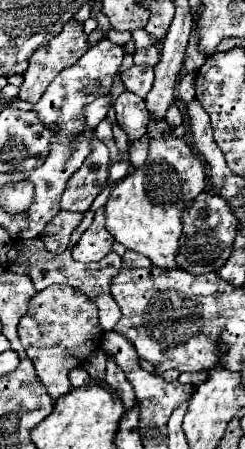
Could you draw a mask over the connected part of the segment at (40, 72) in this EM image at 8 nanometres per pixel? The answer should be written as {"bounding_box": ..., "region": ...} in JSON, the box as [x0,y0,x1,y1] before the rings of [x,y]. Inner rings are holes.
{"bounding_box":[19,20,89,102],"region":[[[69,20],[69,22],[63,26],[63,30],[61,30],[61,34],[59,34],[57,38],[53,38],[53,40],[47,42],[47,44],[43,44],[41,48],[37,48],[35,54],[31,56],[29,68],[27,68],[27,72],[25,72],[25,82],[23,82],[21,90],[19,90],[19,98],[21,98],[21,100],[27,100],[27,102],[37,102],[37,100],[41,98],[41,94],[47,90],[47,86],[53,82],[53,78],[55,78],[63,68],[75,64],[75,62],[89,50],[87,38],[89,38],[89,36],[83,32],[83,22]]]}

